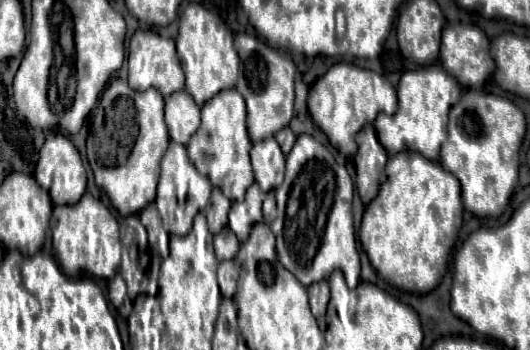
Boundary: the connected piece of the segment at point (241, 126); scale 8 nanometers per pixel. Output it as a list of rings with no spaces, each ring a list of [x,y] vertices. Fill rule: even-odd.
[[[237,89],[219,91],[209,103],[201,107],[201,127],[187,143],[191,163],[201,175],[211,179],[213,187],[219,187],[231,201],[243,201],[245,191],[253,185],[253,169],[249,161],[251,139],[247,133],[247,107]]]

